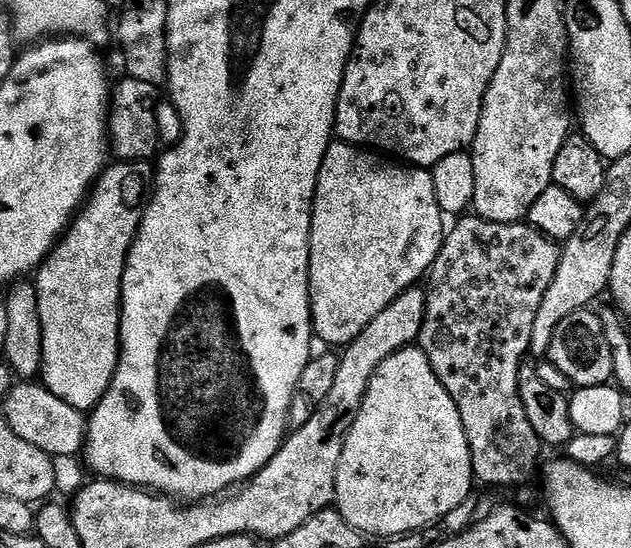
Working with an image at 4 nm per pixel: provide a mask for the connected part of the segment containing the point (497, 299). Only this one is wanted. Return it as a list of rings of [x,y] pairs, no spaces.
[[[465,214],[456,221],[457,224],[448,229],[443,246],[437,255],[437,261],[427,273],[427,314],[423,318],[423,330],[419,347],[423,354],[427,354],[427,362],[431,362],[431,370],[443,382],[447,394],[459,406],[459,418],[463,418],[463,426],[467,434],[467,442],[471,450],[471,462],[473,463],[473,474],[478,481],[490,484],[493,488],[517,488],[525,484],[533,475],[538,475],[539,465],[542,463],[541,451],[543,445],[540,438],[531,427],[531,421],[527,418],[527,410],[523,410],[523,398],[519,394],[519,374],[526,363],[525,356],[530,355],[529,343],[531,342],[531,329],[535,326],[535,314],[539,314],[539,302],[543,302],[543,294],[547,294],[547,286],[551,286],[551,278],[555,278],[555,270],[559,266],[561,248],[552,240],[548,240],[537,228],[532,228],[527,222],[516,224],[500,224],[490,220],[482,220],[476,214]]]

